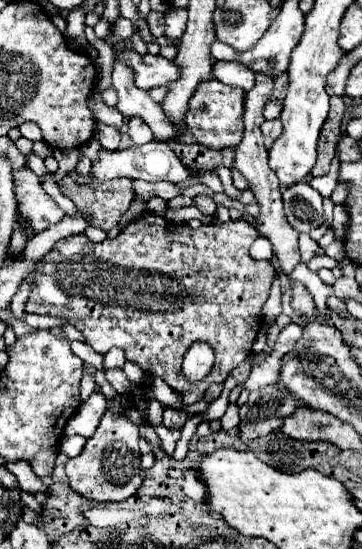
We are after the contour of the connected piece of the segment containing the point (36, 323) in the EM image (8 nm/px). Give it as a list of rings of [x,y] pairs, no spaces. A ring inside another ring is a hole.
[[[25,313],[25,323],[27,323],[27,325],[31,325],[33,329],[53,329],[53,327],[67,325],[67,321],[63,321],[63,319],[55,319],[55,317],[41,317],[41,315],[29,315],[29,313]]]

